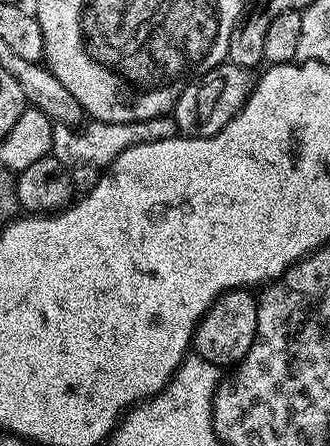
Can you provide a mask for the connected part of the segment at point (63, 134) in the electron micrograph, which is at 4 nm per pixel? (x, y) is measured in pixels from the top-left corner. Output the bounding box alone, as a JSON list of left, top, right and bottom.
[51,114,177,169]

